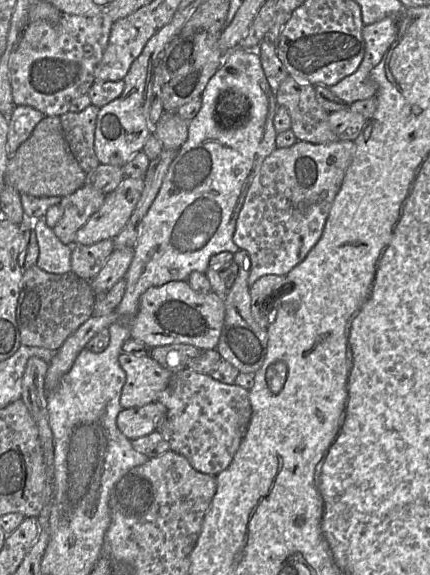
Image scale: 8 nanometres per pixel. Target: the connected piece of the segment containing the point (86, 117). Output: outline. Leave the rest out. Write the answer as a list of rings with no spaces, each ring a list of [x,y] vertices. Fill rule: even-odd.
[[[89,105],[81,112],[68,112],[60,117],[69,148],[86,174],[101,164],[94,150],[99,109],[94,105]]]

